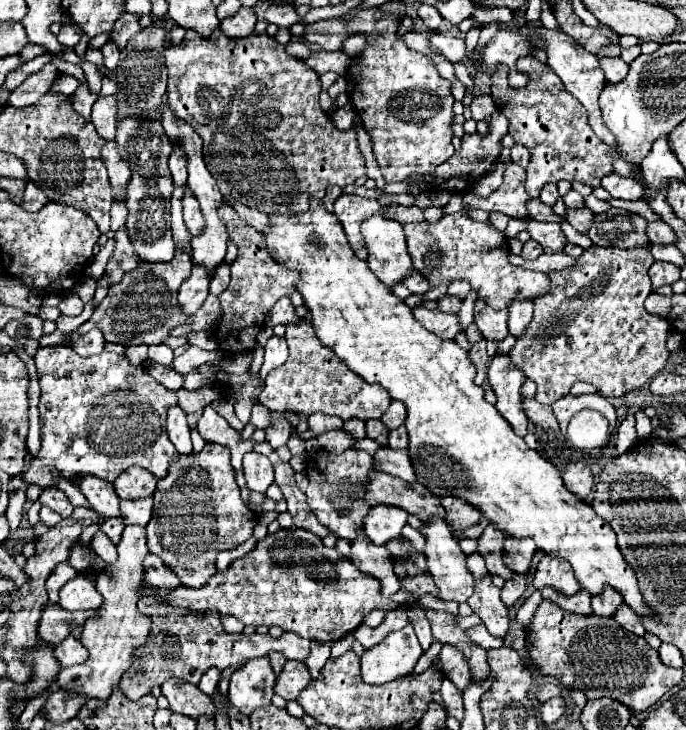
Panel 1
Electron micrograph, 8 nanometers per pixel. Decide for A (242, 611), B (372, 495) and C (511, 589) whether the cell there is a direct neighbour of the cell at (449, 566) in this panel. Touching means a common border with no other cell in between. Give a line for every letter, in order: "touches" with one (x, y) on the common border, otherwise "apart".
A: touches (434, 582)
B: touches (435, 515)
C: apart

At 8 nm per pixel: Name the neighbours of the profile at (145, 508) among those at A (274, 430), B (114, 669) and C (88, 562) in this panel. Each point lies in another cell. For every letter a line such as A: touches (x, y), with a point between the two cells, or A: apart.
A: apart
B: touches (135, 524)
C: apart

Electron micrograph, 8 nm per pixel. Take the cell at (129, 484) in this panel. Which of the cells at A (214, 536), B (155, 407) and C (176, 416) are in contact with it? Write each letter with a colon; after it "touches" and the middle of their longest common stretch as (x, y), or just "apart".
A: touches (155, 487)
B: touches (138, 467)
C: apart

